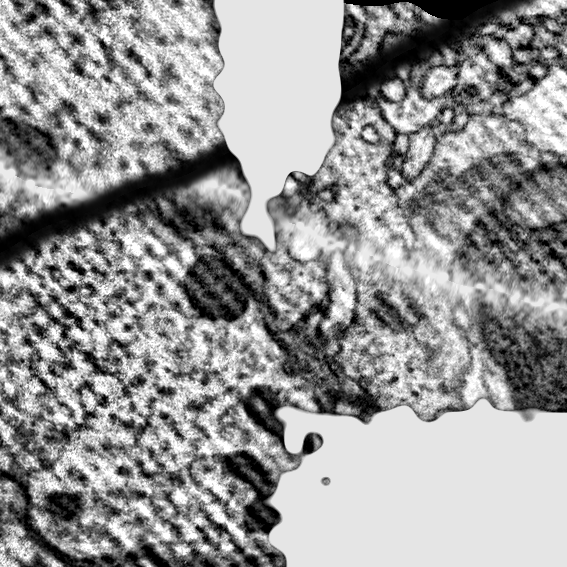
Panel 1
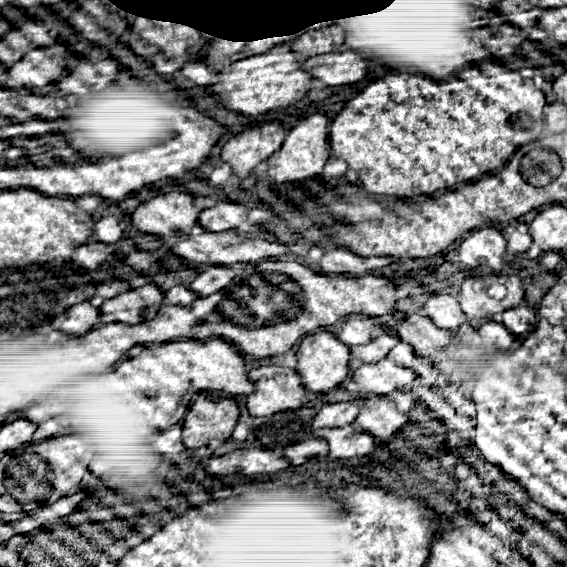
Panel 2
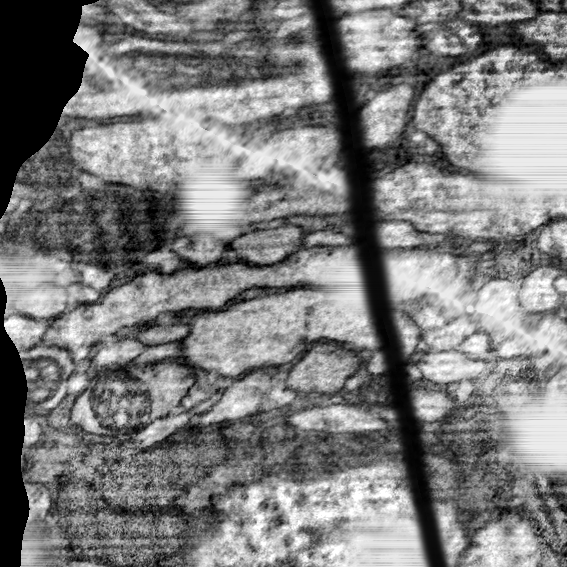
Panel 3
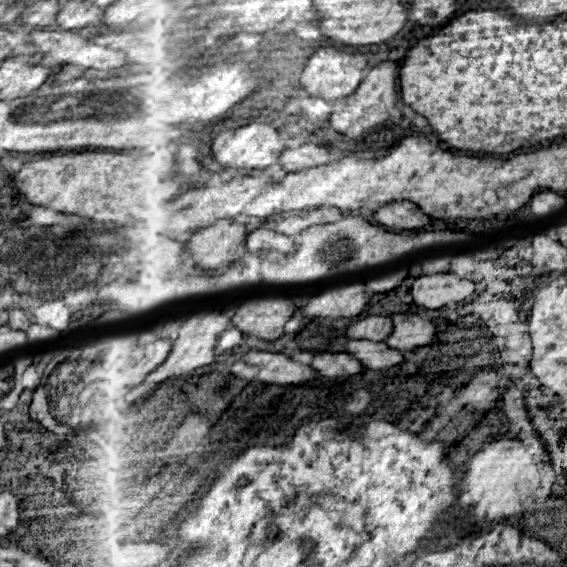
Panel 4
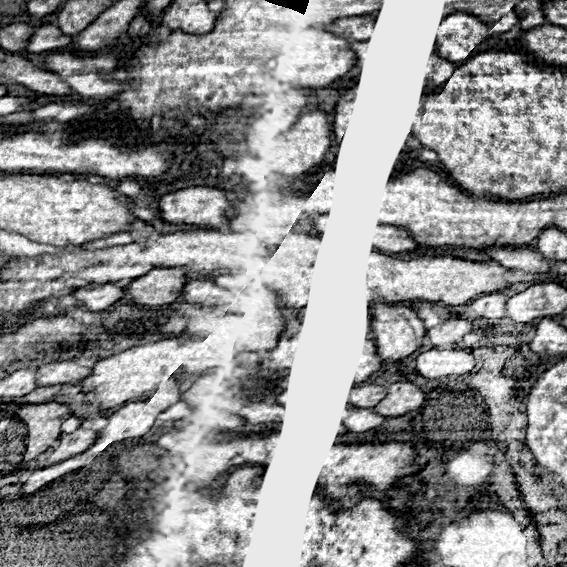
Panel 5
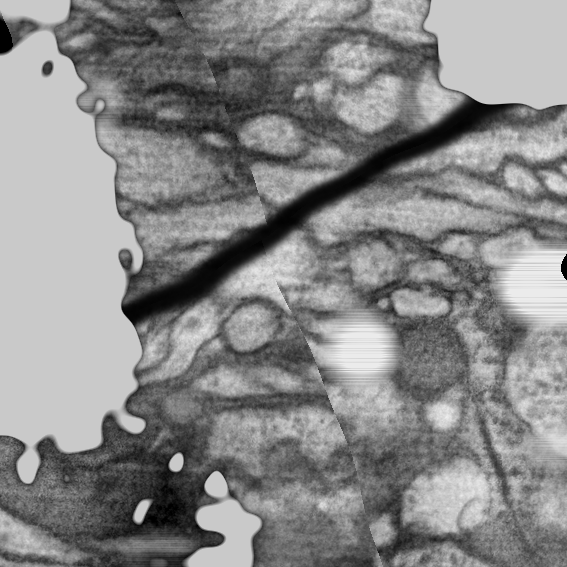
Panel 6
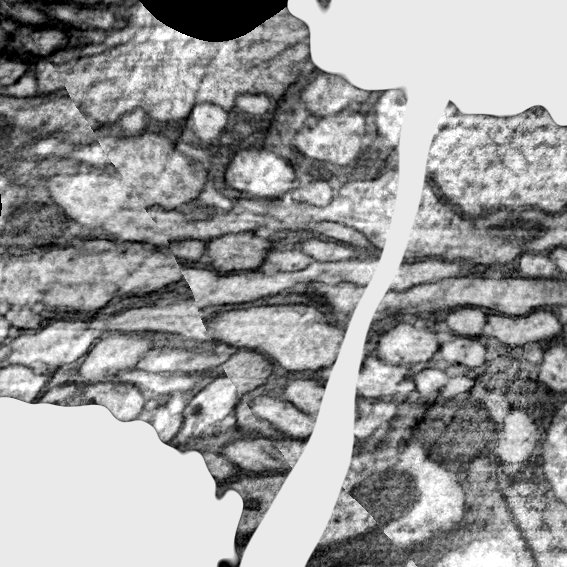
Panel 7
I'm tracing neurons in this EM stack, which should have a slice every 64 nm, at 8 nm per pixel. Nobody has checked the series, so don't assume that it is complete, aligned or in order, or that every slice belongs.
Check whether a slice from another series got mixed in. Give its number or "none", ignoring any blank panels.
1

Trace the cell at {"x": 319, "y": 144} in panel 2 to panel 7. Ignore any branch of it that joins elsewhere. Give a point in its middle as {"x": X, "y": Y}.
{"x": 336, "y": 141}

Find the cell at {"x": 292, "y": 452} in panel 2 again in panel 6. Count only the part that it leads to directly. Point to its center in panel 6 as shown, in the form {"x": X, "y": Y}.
{"x": 282, "y": 381}

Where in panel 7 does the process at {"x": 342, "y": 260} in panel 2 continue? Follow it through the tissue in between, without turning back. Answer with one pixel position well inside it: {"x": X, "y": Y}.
{"x": 336, "y": 232}

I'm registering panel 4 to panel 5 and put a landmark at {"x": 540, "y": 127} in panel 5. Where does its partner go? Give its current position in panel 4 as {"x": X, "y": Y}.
{"x": 527, "y": 82}

